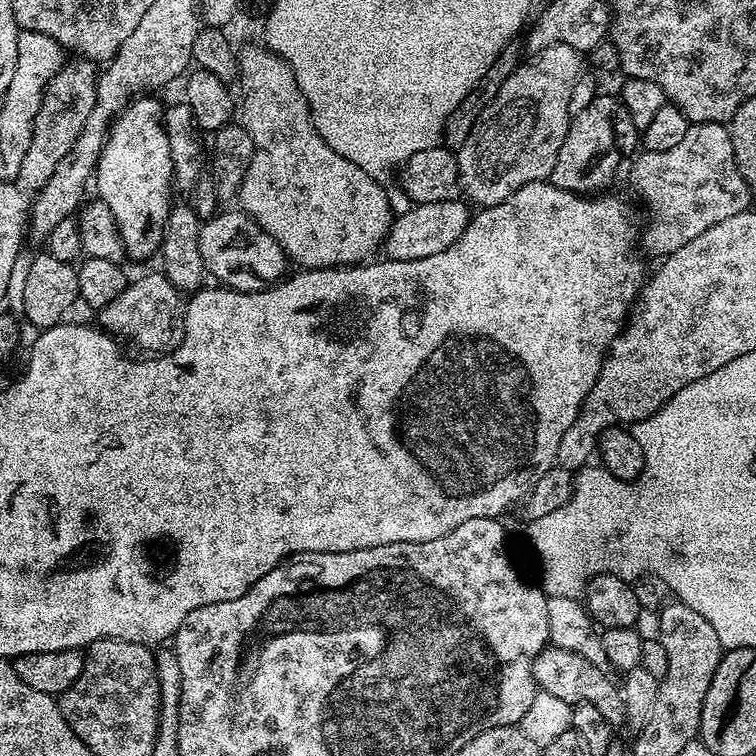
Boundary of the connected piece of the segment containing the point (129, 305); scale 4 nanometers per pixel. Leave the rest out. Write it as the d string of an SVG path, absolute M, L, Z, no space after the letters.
M155 270L155 272L148 272L145 276L140 276L131 281L129 283L128 288L126 290L122 290L122 294L118 296L118 298L114 298L114 302L110 302L104 308L99 309L98 316L100 316L100 320L98 320L99 327L103 328L106 332L111 332L113 336L119 338L121 341L127 342L127 340L133 340L134 343L137 344L138 347L141 348L141 353L144 354L155 354L157 356L167 356L169 352L173 352L174 350L178 350L178 346L184 340L184 309L186 307L186 296L185 293L181 292L179 289L174 287L164 276L164 273L160 270Z

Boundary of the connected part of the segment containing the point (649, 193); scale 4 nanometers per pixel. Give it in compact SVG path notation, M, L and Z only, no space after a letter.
M692 124L686 138L682 138L678 146L657 152L641 151L632 162L632 188L644 199L644 204L648 207L644 248L650 255L656 256L655 258L669 256L671 252L686 246L686 242L698 238L698 234L710 230L710 226L726 222L726 218L734 218L734 214L739 212L749 211L751 204L748 203L754 200L754 194L738 170L734 142L730 142L730 134L723 124Z

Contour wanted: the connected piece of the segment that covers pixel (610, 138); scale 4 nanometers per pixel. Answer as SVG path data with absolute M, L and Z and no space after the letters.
M596 96L580 113L568 121L568 133L562 142L562 150L558 150L558 162L554 162L554 170L550 183L556 188L565 188L581 194L596 194L616 176L616 167L622 163L620 152L614 146L614 126L612 114L618 107L617 101L608 96Z

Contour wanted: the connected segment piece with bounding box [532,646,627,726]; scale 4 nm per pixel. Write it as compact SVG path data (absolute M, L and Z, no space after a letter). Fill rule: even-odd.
M549 646L536 655L536 660L532 663L532 673L536 679L537 689L543 695L550 696L565 706L577 704L595 706L602 714L602 718L606 718L606 722L610 725L619 726L625 723L627 707L623 704L623 694L617 681L615 684L607 676L609 673L605 669L585 664L582 654L574 654L570 650ZM580 668L584 671L581 676Z

